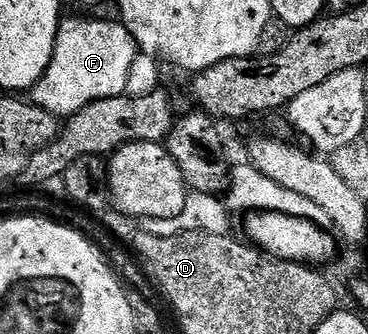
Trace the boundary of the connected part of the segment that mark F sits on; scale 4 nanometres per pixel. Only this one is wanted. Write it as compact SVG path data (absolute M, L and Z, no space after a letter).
M72 18L61 25L50 66L30 92L33 105L57 118L67 118L98 99L126 92L129 72L138 55L137 44L118 20Z

